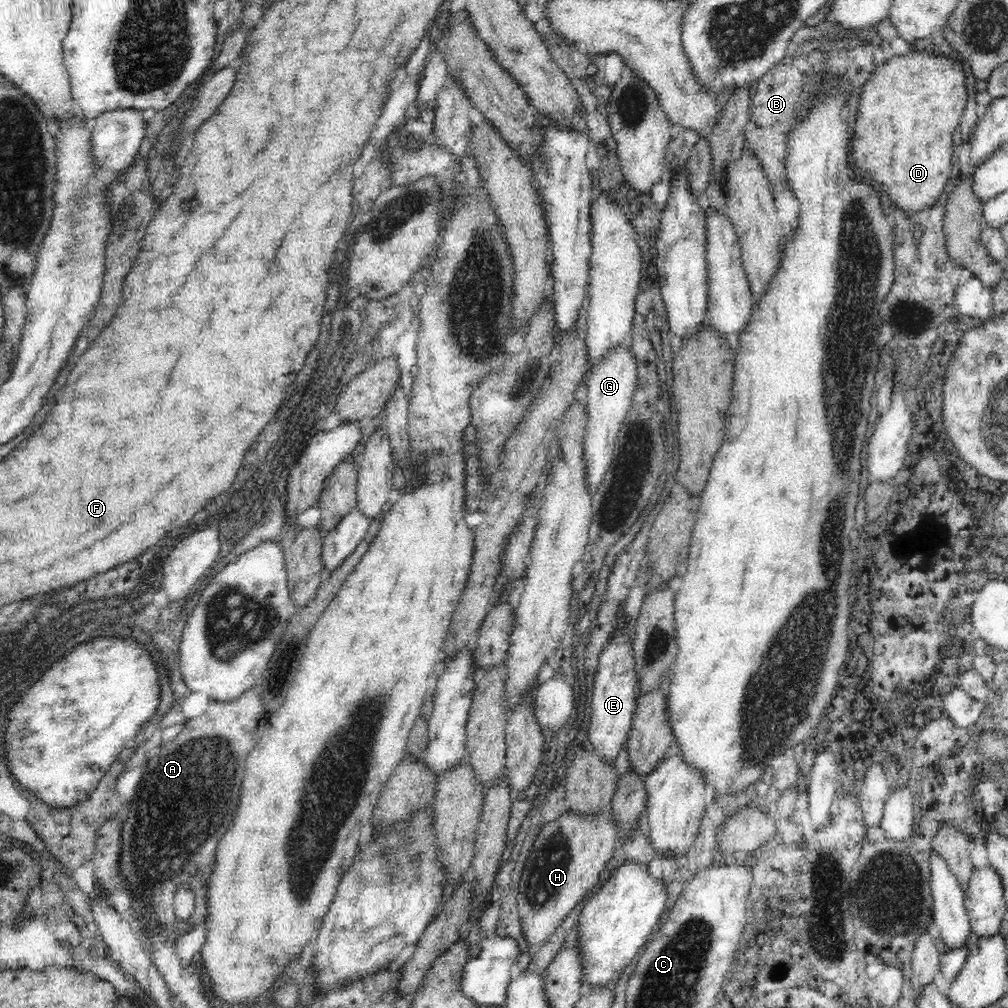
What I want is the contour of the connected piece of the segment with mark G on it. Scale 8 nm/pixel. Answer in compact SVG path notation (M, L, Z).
M627 343L612 346L602 354L602 358L592 365L592 371L586 381L585 405L586 420L584 423L584 450L582 460L585 468L586 486L590 494L598 490L602 478L612 462L616 436L626 418L632 396L637 385L637 359Z

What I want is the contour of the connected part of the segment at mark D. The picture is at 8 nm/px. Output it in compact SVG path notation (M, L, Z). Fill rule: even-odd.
M908 52L906 56L893 56L888 60L878 64L876 70L870 74L869 79L864 83L862 96L860 96L860 108L858 108L858 116L856 116L856 124L854 124L853 136L856 140L851 142L851 164L860 172L866 172L870 176L872 182L876 182L876 186L888 196L890 204L896 205L903 214L914 214L918 211L927 211L933 208L938 198L942 195L946 182L951 178L952 171L952 134L959 127L962 113L964 112L967 95L964 82L964 63L958 60L950 60L944 56L934 56L928 52Z

